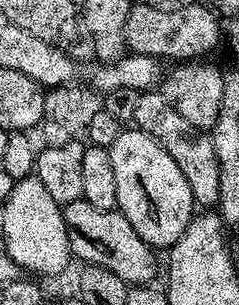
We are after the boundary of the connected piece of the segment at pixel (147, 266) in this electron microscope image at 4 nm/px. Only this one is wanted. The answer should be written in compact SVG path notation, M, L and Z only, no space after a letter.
M83 198L63 203L64 223L68 226L68 243L73 255L84 264L110 268L114 276L132 286L142 286L153 281L156 274L156 254L153 247L147 246L134 232L130 220L121 214L119 209L103 210L94 208L94 204Z

